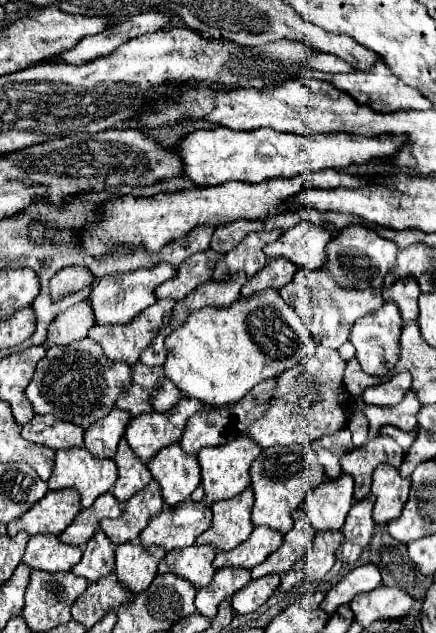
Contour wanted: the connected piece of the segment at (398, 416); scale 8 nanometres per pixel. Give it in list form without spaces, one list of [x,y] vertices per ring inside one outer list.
[[[412,389],[404,395],[404,399],[398,405],[377,406],[369,405],[368,407],[360,395],[352,397],[352,405],[350,405],[350,413],[362,411],[368,419],[370,437],[378,437],[380,428],[384,425],[394,425],[402,431],[412,431],[418,423],[418,411],[420,411],[420,401],[416,399],[416,395],[412,395]]]

